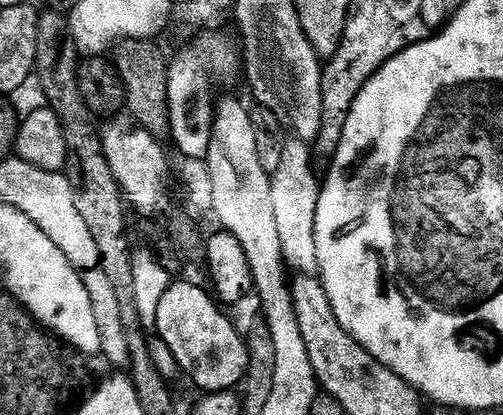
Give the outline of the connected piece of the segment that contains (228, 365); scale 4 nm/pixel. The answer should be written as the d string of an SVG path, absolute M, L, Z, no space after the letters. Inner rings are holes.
M191 282L170 283L159 300L155 332L175 355L178 369L207 394L238 387L248 368L244 337L236 331L232 319L217 308L210 296Z

